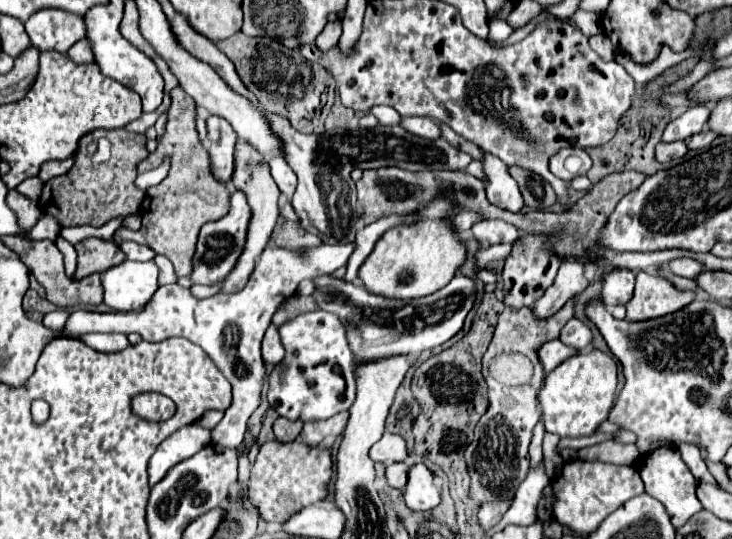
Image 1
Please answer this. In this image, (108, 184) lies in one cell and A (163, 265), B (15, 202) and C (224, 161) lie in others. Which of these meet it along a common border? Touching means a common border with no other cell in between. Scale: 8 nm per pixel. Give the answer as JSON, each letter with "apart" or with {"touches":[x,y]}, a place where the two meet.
{"A":"apart","B":{"touches":[38,207]},"C":"apart"}

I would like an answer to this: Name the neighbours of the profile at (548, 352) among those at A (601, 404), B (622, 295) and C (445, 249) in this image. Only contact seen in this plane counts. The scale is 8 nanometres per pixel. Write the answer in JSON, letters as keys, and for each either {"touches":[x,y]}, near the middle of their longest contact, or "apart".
{"A":{"touches":[560,362]},"B":"apart","C":"apart"}

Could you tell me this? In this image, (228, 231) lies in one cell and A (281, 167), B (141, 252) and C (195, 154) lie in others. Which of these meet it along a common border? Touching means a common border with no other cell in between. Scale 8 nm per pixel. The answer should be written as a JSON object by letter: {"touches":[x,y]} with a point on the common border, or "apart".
{"A":"apart","B":"apart","C":{"touches":[203,225]}}

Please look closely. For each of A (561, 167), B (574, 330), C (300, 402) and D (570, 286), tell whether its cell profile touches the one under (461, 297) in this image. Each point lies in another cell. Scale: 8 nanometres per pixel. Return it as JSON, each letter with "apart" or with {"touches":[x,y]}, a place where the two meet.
{"A":"apart","B":"apart","C":{"touches":[345,332]},"D":"apart"}

